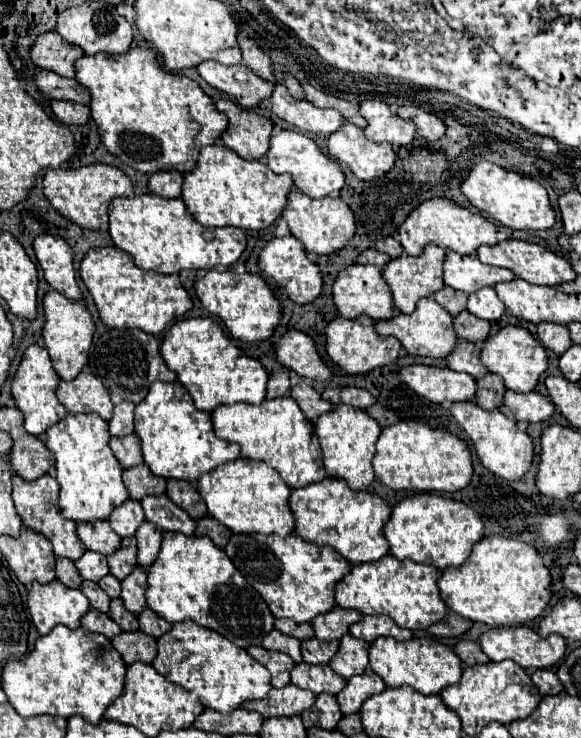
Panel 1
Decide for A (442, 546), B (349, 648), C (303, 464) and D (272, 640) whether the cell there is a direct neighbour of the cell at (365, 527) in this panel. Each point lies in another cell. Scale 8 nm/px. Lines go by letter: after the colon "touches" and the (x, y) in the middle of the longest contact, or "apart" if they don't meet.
A: touches (382, 531)
B: apart
C: touches (309, 484)
D: apart

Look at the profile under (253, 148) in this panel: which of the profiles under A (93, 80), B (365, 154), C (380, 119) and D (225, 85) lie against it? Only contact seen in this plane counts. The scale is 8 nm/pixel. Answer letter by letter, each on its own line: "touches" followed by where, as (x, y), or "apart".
A: touches (226, 118)
B: apart
C: apart
D: touches (239, 104)

